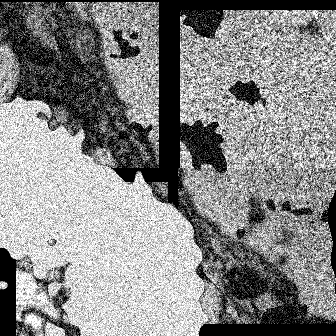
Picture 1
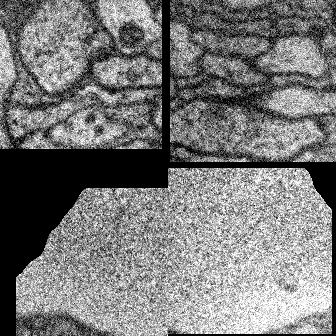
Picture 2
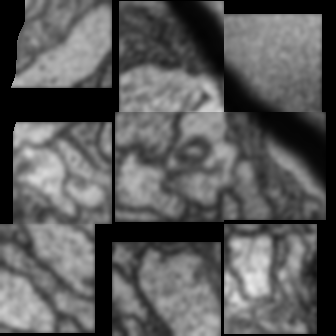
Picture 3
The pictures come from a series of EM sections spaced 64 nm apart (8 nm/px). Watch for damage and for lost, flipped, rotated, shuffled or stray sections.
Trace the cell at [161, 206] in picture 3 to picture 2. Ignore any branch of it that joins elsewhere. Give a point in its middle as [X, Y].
[117, 71]

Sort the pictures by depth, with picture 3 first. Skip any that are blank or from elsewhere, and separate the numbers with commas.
3, 1, 2

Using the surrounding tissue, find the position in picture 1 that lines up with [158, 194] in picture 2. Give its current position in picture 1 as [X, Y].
[252, 45]

